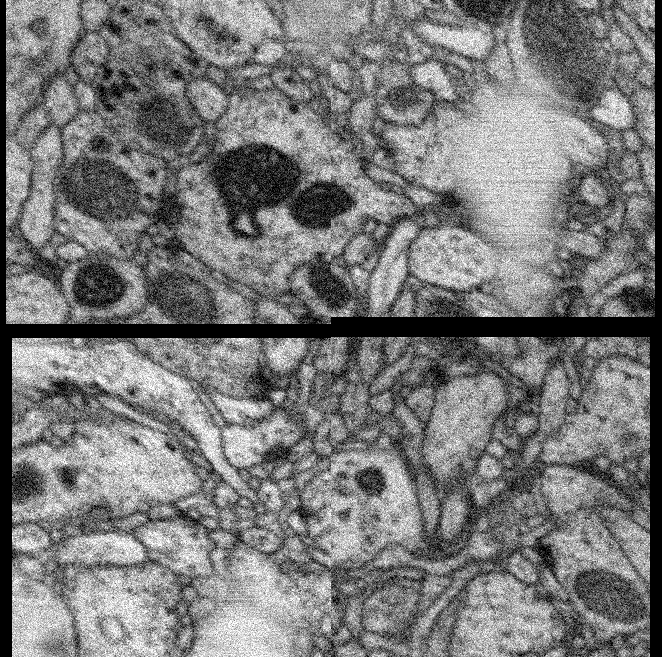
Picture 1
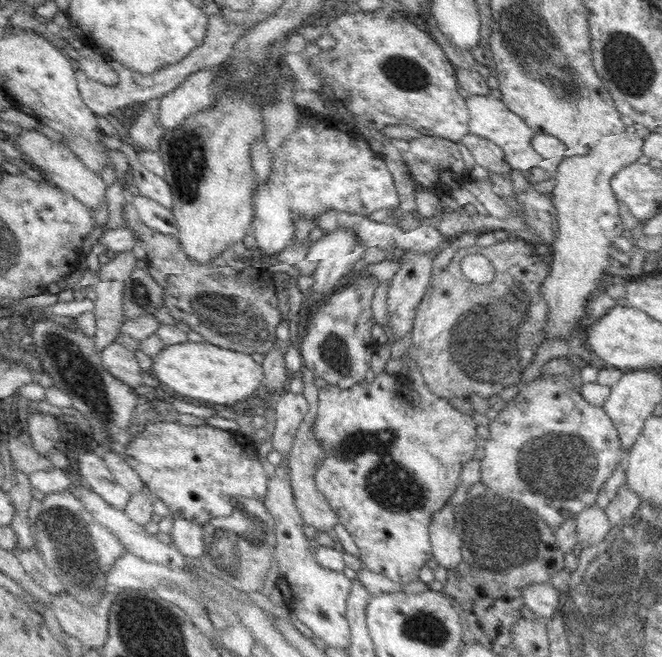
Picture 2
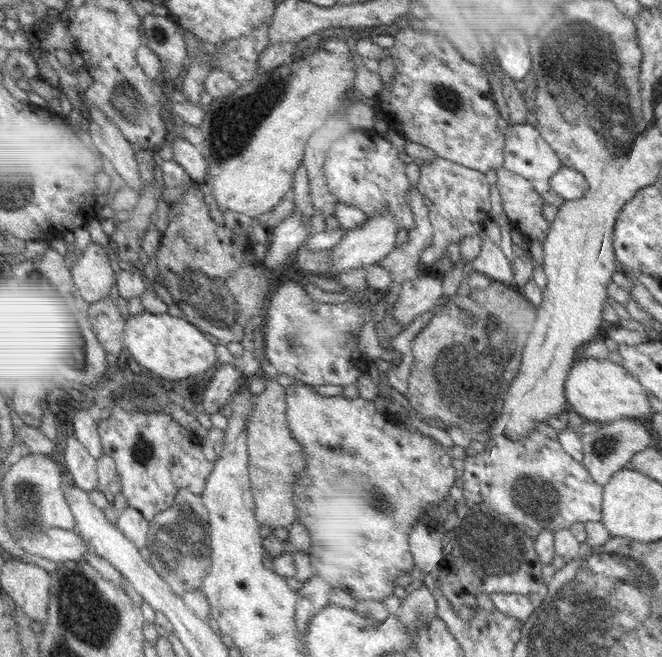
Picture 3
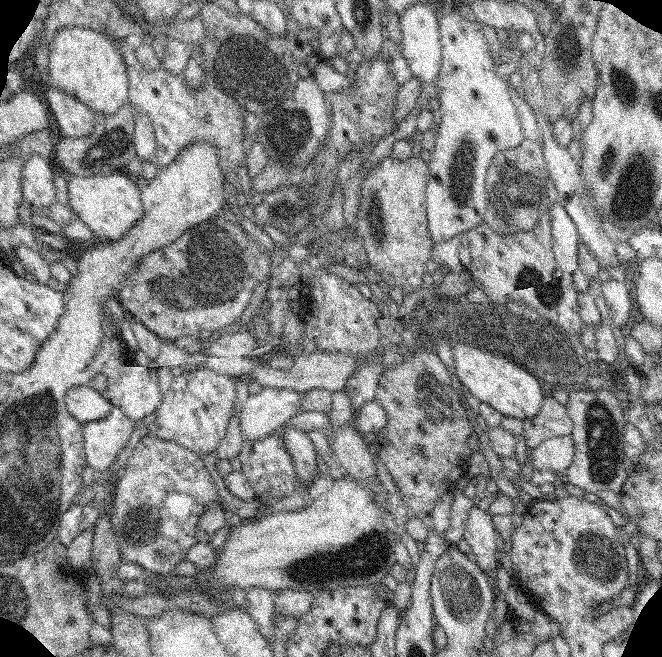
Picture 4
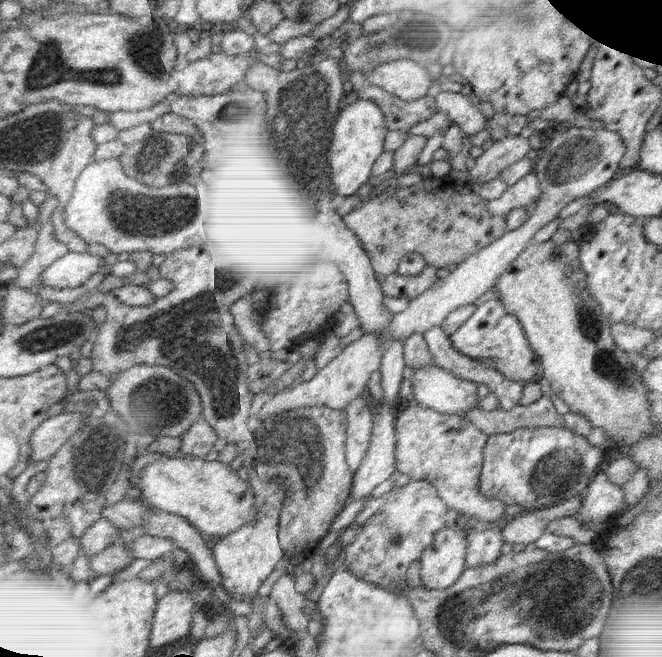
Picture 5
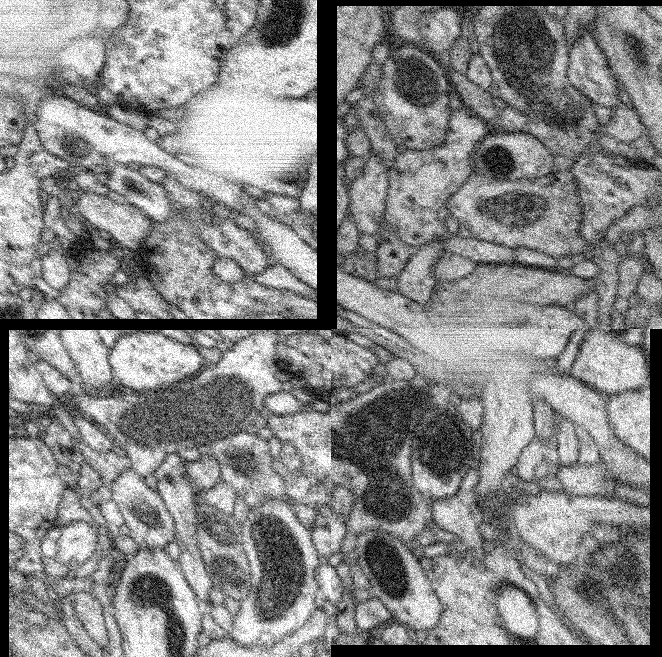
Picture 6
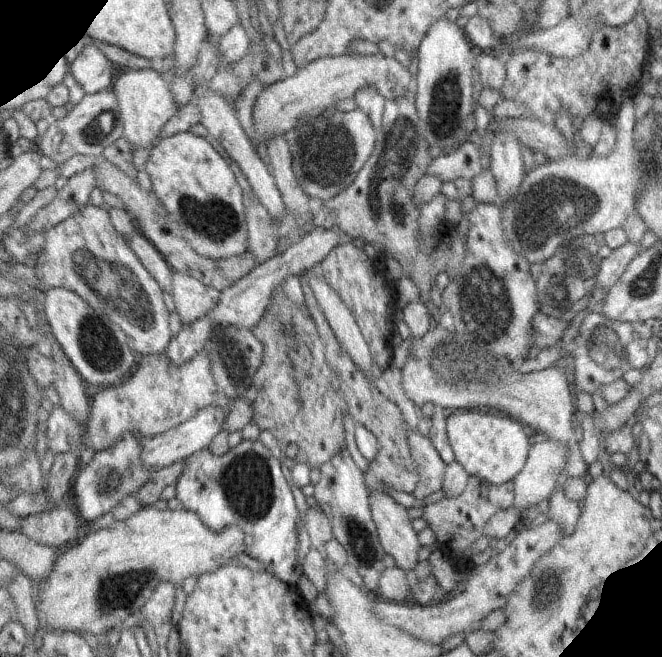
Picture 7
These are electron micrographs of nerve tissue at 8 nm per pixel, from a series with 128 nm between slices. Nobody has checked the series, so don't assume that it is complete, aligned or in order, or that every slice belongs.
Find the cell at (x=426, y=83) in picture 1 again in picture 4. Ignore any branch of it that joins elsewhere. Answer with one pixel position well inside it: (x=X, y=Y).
(x=565, y=240)

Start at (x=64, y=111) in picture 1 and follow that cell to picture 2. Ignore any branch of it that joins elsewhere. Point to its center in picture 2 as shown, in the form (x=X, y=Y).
(x=591, y=526)

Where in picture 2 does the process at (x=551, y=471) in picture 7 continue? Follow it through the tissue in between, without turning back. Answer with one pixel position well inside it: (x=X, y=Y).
(x=106, y=306)

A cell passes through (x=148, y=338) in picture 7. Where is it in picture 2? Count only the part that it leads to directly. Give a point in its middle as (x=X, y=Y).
(x=487, y=155)

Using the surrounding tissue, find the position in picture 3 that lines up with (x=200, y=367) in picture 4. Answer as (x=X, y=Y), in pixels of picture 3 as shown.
(x=466, y=248)

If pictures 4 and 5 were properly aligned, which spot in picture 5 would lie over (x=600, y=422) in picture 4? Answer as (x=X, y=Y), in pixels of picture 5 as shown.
(x=366, y=52)

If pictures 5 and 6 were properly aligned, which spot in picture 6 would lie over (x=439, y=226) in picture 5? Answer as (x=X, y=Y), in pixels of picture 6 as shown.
(x=185, y=245)

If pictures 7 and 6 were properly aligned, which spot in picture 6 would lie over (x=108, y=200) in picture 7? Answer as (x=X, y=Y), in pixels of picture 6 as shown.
(x=572, y=268)

